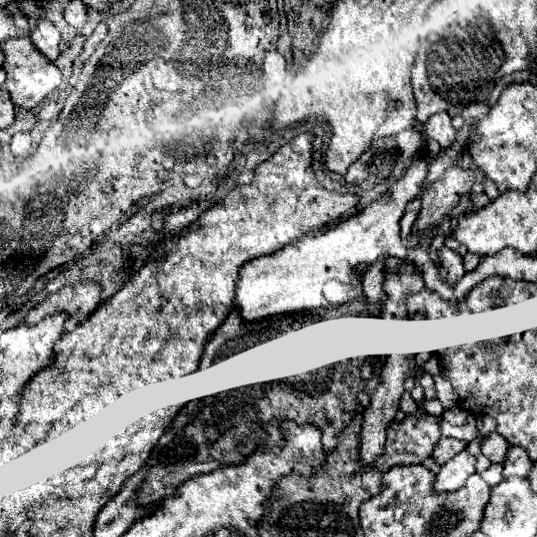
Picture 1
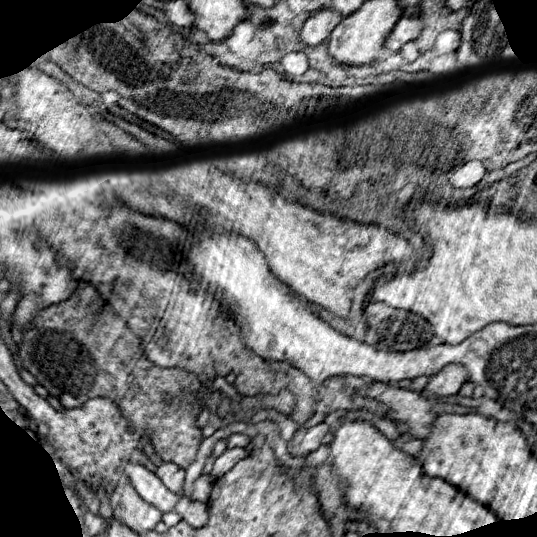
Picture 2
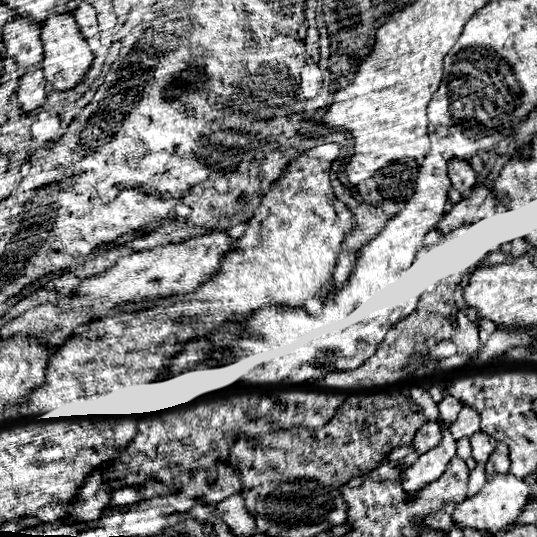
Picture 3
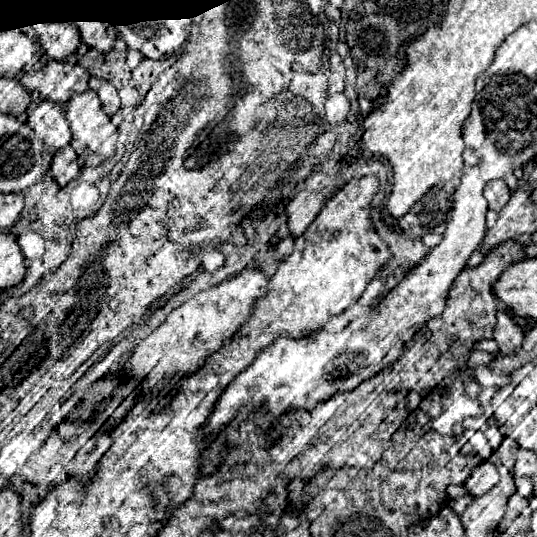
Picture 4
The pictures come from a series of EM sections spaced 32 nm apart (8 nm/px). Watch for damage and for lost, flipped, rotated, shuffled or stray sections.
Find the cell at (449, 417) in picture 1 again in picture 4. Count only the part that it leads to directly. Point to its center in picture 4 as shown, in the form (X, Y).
(509, 448)

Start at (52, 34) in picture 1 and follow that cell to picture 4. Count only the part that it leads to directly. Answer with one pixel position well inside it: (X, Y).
(109, 96)

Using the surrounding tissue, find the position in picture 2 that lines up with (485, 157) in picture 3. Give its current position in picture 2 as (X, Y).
(476, 395)

